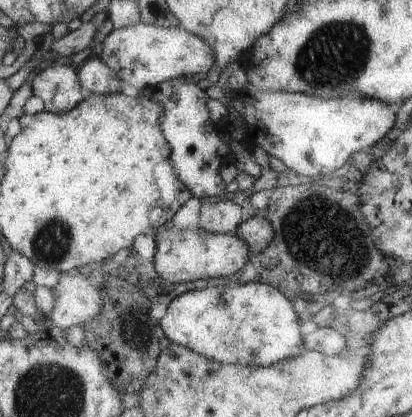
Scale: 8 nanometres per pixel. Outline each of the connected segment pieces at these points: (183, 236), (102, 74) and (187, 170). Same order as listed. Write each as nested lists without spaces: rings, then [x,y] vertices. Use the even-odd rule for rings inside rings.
[[[164,224],[155,233],[154,266],[158,276],[168,282],[190,282],[225,277],[238,272],[249,259],[249,246],[235,233],[213,233],[202,228],[178,230]]]
[[[97,54],[77,67],[77,77],[87,94],[109,95],[120,93],[122,81]]]
[[[175,78],[163,82],[161,85],[156,86],[151,97],[158,100],[165,110],[162,117],[161,131],[171,146],[171,163],[176,171],[176,176],[193,196],[199,199],[206,198],[206,196],[223,196],[226,193],[227,184],[220,175],[220,168],[233,161],[231,148],[218,136],[219,127],[210,119],[210,111],[208,111],[208,105],[206,105],[208,97],[206,91],[200,89],[197,83],[189,80],[189,78]]]

